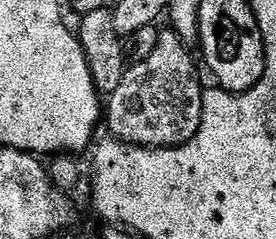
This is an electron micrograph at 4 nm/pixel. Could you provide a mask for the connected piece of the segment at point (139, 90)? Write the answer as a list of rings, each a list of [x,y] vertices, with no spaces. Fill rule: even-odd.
[[[166,28],[166,31],[158,34],[154,51],[146,59],[127,67],[116,92],[109,95],[106,106],[106,125],[108,124],[113,137],[130,144],[155,148],[179,146],[195,136],[201,126],[205,89],[187,49],[187,43],[173,29]]]

